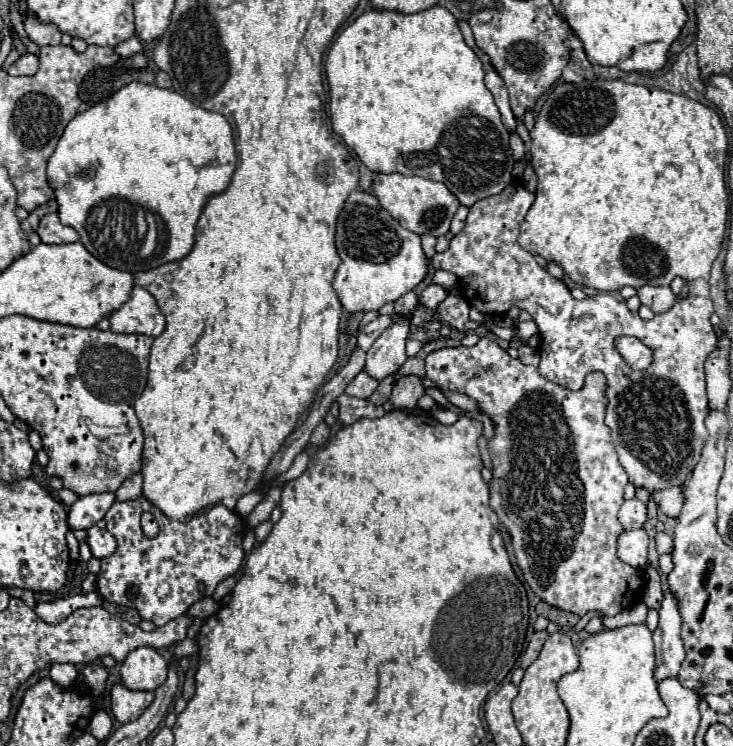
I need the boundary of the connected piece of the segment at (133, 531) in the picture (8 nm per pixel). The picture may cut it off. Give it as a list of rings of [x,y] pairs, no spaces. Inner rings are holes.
[[[138,497],[124,503],[116,501],[104,521],[108,531],[116,537],[118,549],[114,555],[102,559],[96,583],[98,593],[106,601],[138,609],[142,619],[148,619],[158,627],[184,615],[202,595],[212,595],[216,585],[234,575],[244,559],[244,521],[224,505],[214,505],[188,523],[180,523],[168,519],[146,497]],[[144,511],[152,513],[160,525],[160,533],[154,539],[144,537],[140,529],[140,515]],[[198,583],[206,585],[204,593],[198,591]]]

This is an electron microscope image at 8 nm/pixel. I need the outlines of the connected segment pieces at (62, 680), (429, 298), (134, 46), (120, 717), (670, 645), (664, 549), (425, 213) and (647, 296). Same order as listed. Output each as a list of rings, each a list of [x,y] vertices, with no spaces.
[[[58,663],[58,665],[52,665],[50,669],[50,679],[56,681],[56,685],[64,685],[64,689],[76,681],[76,675],[78,675],[78,669],[68,663],[64,665]]]
[[[428,285],[428,287],[424,287],[420,291],[418,305],[426,307],[426,309],[436,309],[444,301],[446,295],[448,295],[448,291],[444,287],[440,287],[440,285]]]
[[[132,37],[132,39],[124,41],[124,43],[120,43],[120,45],[116,47],[116,51],[118,51],[118,55],[122,55],[122,57],[132,57],[132,55],[136,55],[136,53],[144,53],[144,45],[142,45],[142,41],[140,41],[138,37]]]
[[[112,685],[110,695],[112,695],[112,715],[120,723],[128,723],[140,717],[140,713],[154,699],[152,691],[132,691],[132,689],[126,689],[124,685]]]
[[[666,589],[660,607],[660,623],[652,633],[656,645],[656,671],[654,671],[656,681],[676,677],[680,671],[680,665],[686,657],[680,639],[680,625],[682,625],[682,617],[678,611],[678,601],[672,595],[672,591]]]
[[[658,533],[656,535],[656,547],[658,547],[658,553],[672,553],[672,549],[674,549],[672,537],[666,533]]]
[[[380,173],[372,181],[372,193],[380,201],[380,205],[396,219],[404,229],[414,231],[416,235],[434,235],[442,237],[450,229],[452,215],[460,207],[458,199],[448,191],[444,183],[436,183],[424,177],[400,175],[400,173]]]
[[[644,285],[642,289],[638,289],[638,297],[654,313],[664,313],[678,301],[678,297],[672,293],[670,287],[652,287],[652,285]]]

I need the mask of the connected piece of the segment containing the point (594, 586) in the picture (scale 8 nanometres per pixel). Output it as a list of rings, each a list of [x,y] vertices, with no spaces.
[[[482,337],[474,347],[452,347],[452,349],[438,349],[434,353],[430,353],[426,357],[426,377],[442,391],[458,391],[468,395],[470,399],[474,399],[478,403],[478,407],[492,419],[494,423],[494,437],[488,441],[488,451],[490,451],[490,459],[492,459],[492,481],[488,483],[490,489],[490,507],[494,509],[494,513],[500,517],[500,521],[504,523],[504,527],[508,529],[508,533],[512,535],[512,547],[516,553],[516,561],[518,567],[526,579],[526,583],[532,587],[532,591],[546,601],[552,607],[576,613],[576,615],[586,615],[588,611],[598,611],[604,617],[614,617],[620,611],[624,611],[626,607],[632,607],[634,603],[640,601],[642,591],[644,591],[644,573],[640,569],[632,569],[632,565],[624,563],[618,559],[616,555],[616,541],[618,535],[624,531],[624,527],[618,521],[618,509],[624,503],[624,487],[628,485],[628,475],[624,471],[624,467],[618,461],[618,455],[614,451],[614,443],[610,437],[610,429],[604,423],[604,415],[606,415],[606,405],[608,405],[608,397],[606,397],[606,377],[604,373],[596,371],[590,373],[584,381],[584,387],[578,391],[570,391],[564,389],[548,379],[544,379],[536,367],[532,365],[524,365],[520,359],[512,359],[504,349],[500,349],[492,339]]]

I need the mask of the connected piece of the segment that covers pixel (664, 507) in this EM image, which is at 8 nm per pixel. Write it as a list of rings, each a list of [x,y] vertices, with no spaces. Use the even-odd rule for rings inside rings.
[[[684,485],[680,487],[672,487],[672,489],[662,489],[662,491],[654,491],[652,499],[656,501],[658,509],[666,515],[676,519],[680,515],[680,509],[684,505]]]

